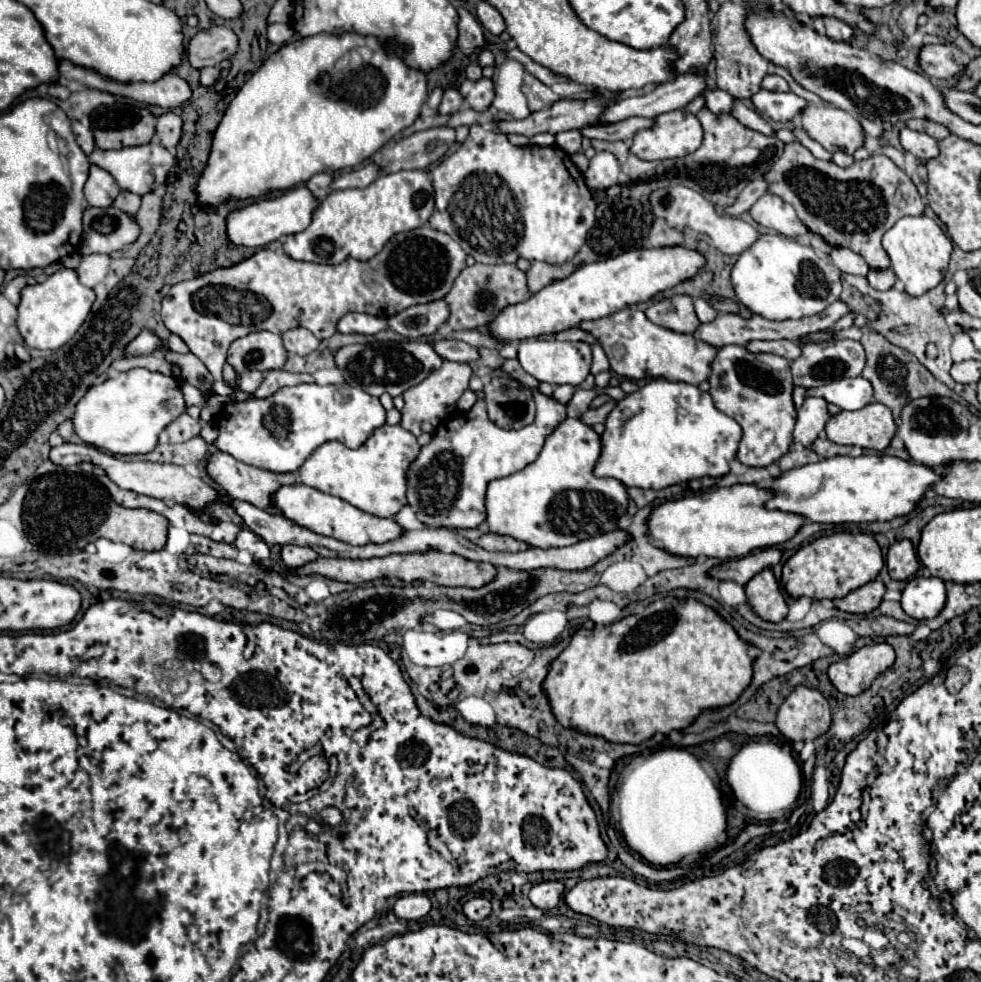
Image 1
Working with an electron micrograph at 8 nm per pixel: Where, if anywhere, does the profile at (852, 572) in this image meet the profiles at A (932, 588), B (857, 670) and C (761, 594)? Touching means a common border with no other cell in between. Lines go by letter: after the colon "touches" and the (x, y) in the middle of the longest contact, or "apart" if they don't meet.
A: apart
B: apart
C: touches (782, 587)

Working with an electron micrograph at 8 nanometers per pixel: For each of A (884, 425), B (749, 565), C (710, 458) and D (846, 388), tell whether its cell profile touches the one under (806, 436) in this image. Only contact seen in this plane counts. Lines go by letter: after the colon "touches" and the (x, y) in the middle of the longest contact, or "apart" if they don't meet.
A: touches (825, 424)
B: apart
C: apart
D: touches (820, 396)

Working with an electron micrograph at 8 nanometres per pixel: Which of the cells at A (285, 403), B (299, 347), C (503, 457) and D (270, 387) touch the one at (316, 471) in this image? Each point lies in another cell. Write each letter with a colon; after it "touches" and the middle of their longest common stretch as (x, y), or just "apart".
A: touches (342, 444)
B: apart
C: touches (405, 475)
D: apart

